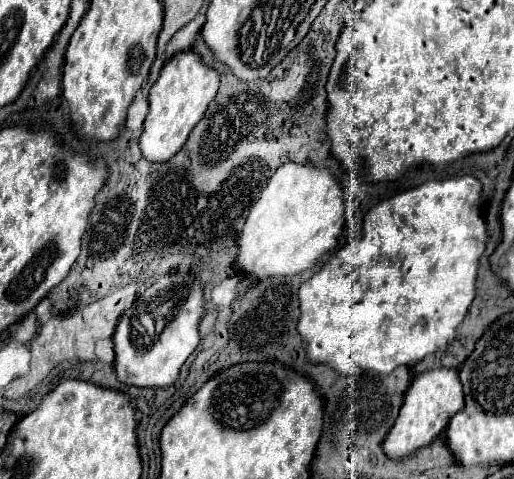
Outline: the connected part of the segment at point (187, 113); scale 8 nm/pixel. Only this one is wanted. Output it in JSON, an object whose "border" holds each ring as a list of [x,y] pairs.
{"border":[[[194,51],[174,55],[164,65],[164,71],[160,71],[158,81],[150,89],[150,113],[146,115],[144,131],[140,137],[140,149],[148,161],[166,163],[184,147],[190,131],[204,117],[210,101],[216,97],[218,85],[218,71],[204,65]]]}

